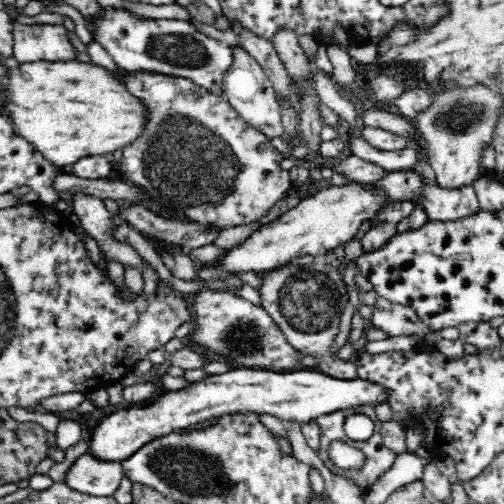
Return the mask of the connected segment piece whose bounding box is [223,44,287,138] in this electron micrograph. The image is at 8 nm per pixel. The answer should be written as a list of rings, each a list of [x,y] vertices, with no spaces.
[[[231,44],[229,46],[232,49],[234,60],[224,74],[224,97],[240,113],[243,120],[255,130],[271,138],[287,138],[273,82],[266,76],[261,64],[242,46]]]

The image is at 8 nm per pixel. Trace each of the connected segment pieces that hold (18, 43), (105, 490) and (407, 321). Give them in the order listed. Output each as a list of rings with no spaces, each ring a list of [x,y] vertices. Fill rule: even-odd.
[[[36,23],[12,24],[12,56],[20,62],[68,62],[76,59],[78,52],[68,37],[64,25]]]
[[[88,453],[80,455],[66,476],[66,484],[84,494],[113,496],[125,478],[122,464],[101,462]]]
[[[378,297],[368,327],[378,328],[388,336],[422,337],[429,329],[408,306],[402,306]]]

